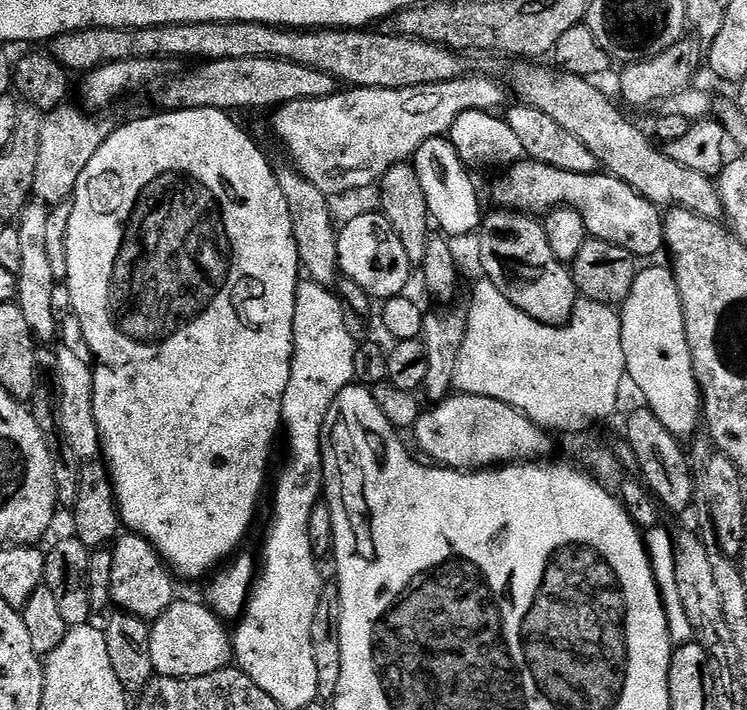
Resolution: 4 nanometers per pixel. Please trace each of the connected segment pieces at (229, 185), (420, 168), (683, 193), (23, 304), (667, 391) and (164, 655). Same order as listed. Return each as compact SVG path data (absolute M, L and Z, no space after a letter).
M182 108L179 110L161 111L161 116L144 116L141 120L132 120L129 124L113 127L111 134L98 146L98 154L90 158L86 170L82 170L82 178L78 178L78 186L71 197L72 213L70 214L70 230L66 234L66 255L69 274L66 285L70 290L74 320L77 320L78 331L88 344L88 352L94 361L94 422L98 422L98 434L102 449L102 460L112 477L112 488L116 491L116 507L120 510L120 523L129 533L146 538L156 548L164 563L181 581L203 581L209 574L215 573L229 558L241 551L240 543L248 536L252 528L252 519L256 516L256 503L260 500L260 491L264 488L264 479L268 476L268 459L272 456L272 443L276 440L276 432L281 431L282 398L286 394L286 382L290 382L292 369L292 343L294 342L294 298L296 285L302 279L302 269L298 258L298 246L294 242L294 226L290 226L290 206L286 206L286 198L282 198L282 186L278 186L273 165L268 165L264 152L232 121L233 117L217 108Z
M435 136L422 146L414 157L414 167L418 174L418 182L422 182L422 194L426 194L428 215L445 237L464 236L467 232L475 233L482 223L480 212L480 196L476 193L473 174L467 164L459 157L458 150L451 140L444 136Z
M540 62L513 64L516 64L512 68L515 99L521 104L542 110L542 114L550 114L558 126L564 127L569 134L574 134L574 138L589 147L607 175L617 176L654 205L668 204L672 208L685 208L707 220L725 219L726 209L722 206L717 181L706 174L698 174L698 170L682 166L682 162L674 162L667 151L660 149L659 152L648 141L647 134L635 128L620 113L621 105L615 99L612 101L602 89L595 88L591 79L572 76L552 66L543 68Z
M30 202L24 208L16 222L19 242L21 243L22 270L17 275L17 299L20 309L29 323L32 335L39 343L53 340L58 323L52 312L52 297L58 281L52 273L49 254L47 253L47 219L50 210L47 205Z
M667 267L637 271L634 286L620 312L624 367L629 381L640 387L643 403L658 414L658 422L678 438L692 438L702 424L702 401L692 369L692 355L684 329L684 311L676 278Z
M177 598L172 605L151 621L150 662L156 676L168 676L171 680L189 680L229 667L233 663L232 636L207 603Z

